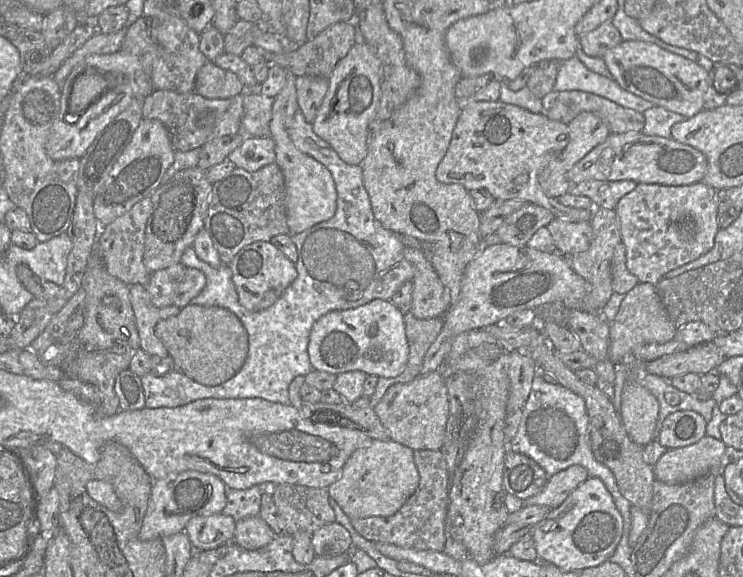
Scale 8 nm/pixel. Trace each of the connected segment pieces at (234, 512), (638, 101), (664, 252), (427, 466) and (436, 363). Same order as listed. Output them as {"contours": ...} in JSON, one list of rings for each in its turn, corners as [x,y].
{"contours":[[[[253,486],[245,490],[227,489],[227,503],[221,513],[233,517],[236,521],[259,516],[262,494],[271,488]]],[[[576,56],[560,62],[553,90],[592,93],[640,113],[654,106],[652,102],[621,88],[613,78],[591,71]]],[[[697,182],[681,186],[660,184],[637,184],[635,189],[622,197],[616,207],[620,222],[621,241],[626,247],[626,266],[639,282],[656,285],[666,273],[692,262],[714,245],[714,239],[720,229],[718,224],[718,191]]],[[[414,450],[414,462],[420,476],[418,487],[394,515],[353,519],[351,523],[359,534],[373,543],[383,542],[408,549],[443,552],[450,487],[447,464],[440,450]]],[[[504,243],[483,246],[465,269],[459,298],[443,315],[443,328],[425,354],[421,375],[438,371],[457,335],[471,329],[503,323],[508,315],[522,309],[537,308],[554,302],[562,302],[571,308],[590,290],[590,284],[573,271],[566,256],[559,252],[545,253],[528,246],[515,247]]]]}

